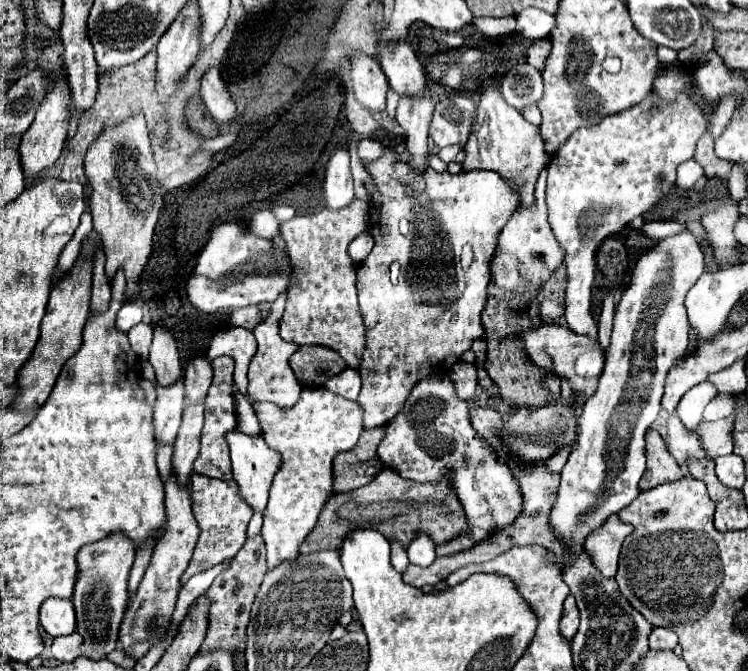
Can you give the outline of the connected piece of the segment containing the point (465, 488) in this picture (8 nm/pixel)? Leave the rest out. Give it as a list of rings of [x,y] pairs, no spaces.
[[[434,375],[424,381],[420,381],[414,391],[410,393],[404,409],[388,421],[386,427],[386,437],[382,439],[378,447],[378,457],[386,467],[392,467],[406,479],[416,479],[416,481],[438,481],[440,477],[448,477],[458,493],[458,499],[468,515],[468,525],[470,525],[470,535],[460,535],[458,539],[452,539],[448,543],[442,543],[436,547],[436,555],[456,555],[460,551],[466,551],[468,547],[474,547],[480,539],[488,539],[492,531],[500,531],[506,525],[512,525],[514,519],[520,517],[522,511],[522,497],[520,497],[520,487],[516,479],[510,473],[510,465],[504,463],[490,445],[482,441],[482,437],[472,429],[470,415],[468,415],[468,401],[458,399],[454,391],[454,383],[448,375]]]

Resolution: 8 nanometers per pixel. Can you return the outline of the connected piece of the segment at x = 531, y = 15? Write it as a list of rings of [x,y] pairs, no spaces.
[[[526,9],[520,13],[518,19],[518,33],[528,37],[528,39],[540,39],[540,37],[548,37],[552,27],[556,25],[556,19],[554,15],[550,13],[544,13],[540,9]]]

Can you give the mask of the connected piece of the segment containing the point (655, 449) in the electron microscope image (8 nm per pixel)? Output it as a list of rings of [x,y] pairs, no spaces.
[[[648,431],[646,455],[648,455],[648,469],[642,477],[642,489],[652,489],[656,485],[678,481],[684,477],[682,469],[666,449],[666,443],[658,431]]]

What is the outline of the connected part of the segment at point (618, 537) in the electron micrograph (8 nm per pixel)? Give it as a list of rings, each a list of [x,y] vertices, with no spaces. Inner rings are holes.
[[[618,515],[608,517],[608,521],[602,525],[602,529],[592,531],[586,539],[588,555],[594,561],[594,567],[608,579],[616,575],[618,569],[618,555],[624,537],[628,537],[634,531],[632,525],[626,525],[618,519]]]

